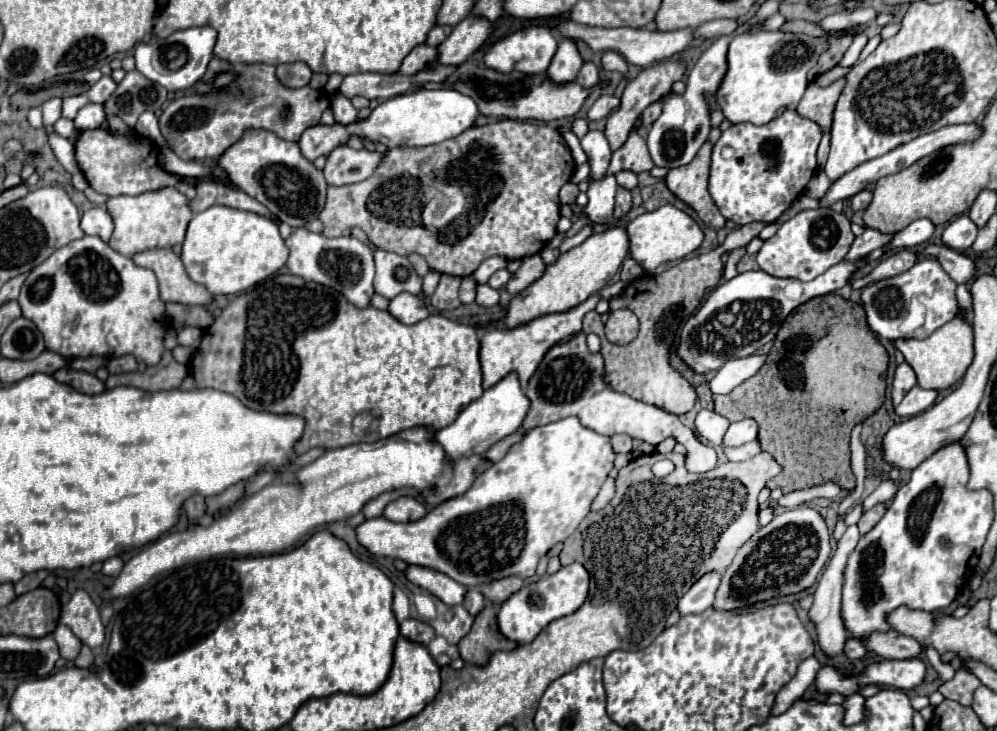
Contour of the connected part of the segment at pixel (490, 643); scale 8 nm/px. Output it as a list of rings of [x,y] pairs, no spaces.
[[[485,606],[481,610],[481,614],[475,616],[473,628],[471,632],[461,638],[461,642],[457,644],[459,654],[465,662],[471,664],[485,664],[489,660],[489,656],[497,650],[513,650],[517,646],[517,642],[507,640],[497,626],[497,612],[493,606]]]

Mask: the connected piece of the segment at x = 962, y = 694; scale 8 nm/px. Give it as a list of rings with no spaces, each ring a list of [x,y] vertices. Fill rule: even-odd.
[[[957,670],[955,678],[953,678],[951,682],[943,682],[943,684],[939,686],[939,692],[941,692],[947,700],[955,700],[955,702],[959,702],[959,704],[963,704],[963,706],[969,706],[969,704],[971,704],[971,698],[973,698],[973,690],[975,690],[979,684],[981,684],[981,682],[979,682],[973,674],[965,672],[965,670]]]

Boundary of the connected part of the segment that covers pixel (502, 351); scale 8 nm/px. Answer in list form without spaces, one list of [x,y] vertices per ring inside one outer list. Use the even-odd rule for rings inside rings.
[[[615,282],[615,284],[609,284],[605,286],[601,292],[595,292],[593,296],[587,298],[587,302],[583,302],[581,306],[575,306],[567,312],[561,312],[561,314],[547,314],[547,316],[541,316],[541,318],[535,318],[531,320],[529,324],[523,324],[523,326],[517,326],[513,330],[507,330],[507,328],[491,328],[487,330],[485,334],[481,334],[481,350],[479,350],[479,356],[481,356],[481,368],[483,368],[483,388],[491,388],[495,386],[499,380],[503,380],[507,374],[515,372],[519,376],[519,382],[521,386],[525,388],[531,374],[537,370],[539,362],[543,360],[545,352],[555,346],[557,342],[563,342],[567,338],[571,338],[573,334],[581,332],[581,320],[583,316],[589,312],[589,310],[595,310],[597,302],[603,298],[603,300],[609,300],[609,298],[617,298],[617,294],[621,294],[621,290],[627,288],[627,282]]]

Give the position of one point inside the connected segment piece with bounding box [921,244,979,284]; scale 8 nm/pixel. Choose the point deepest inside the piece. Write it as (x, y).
(961, 268)

